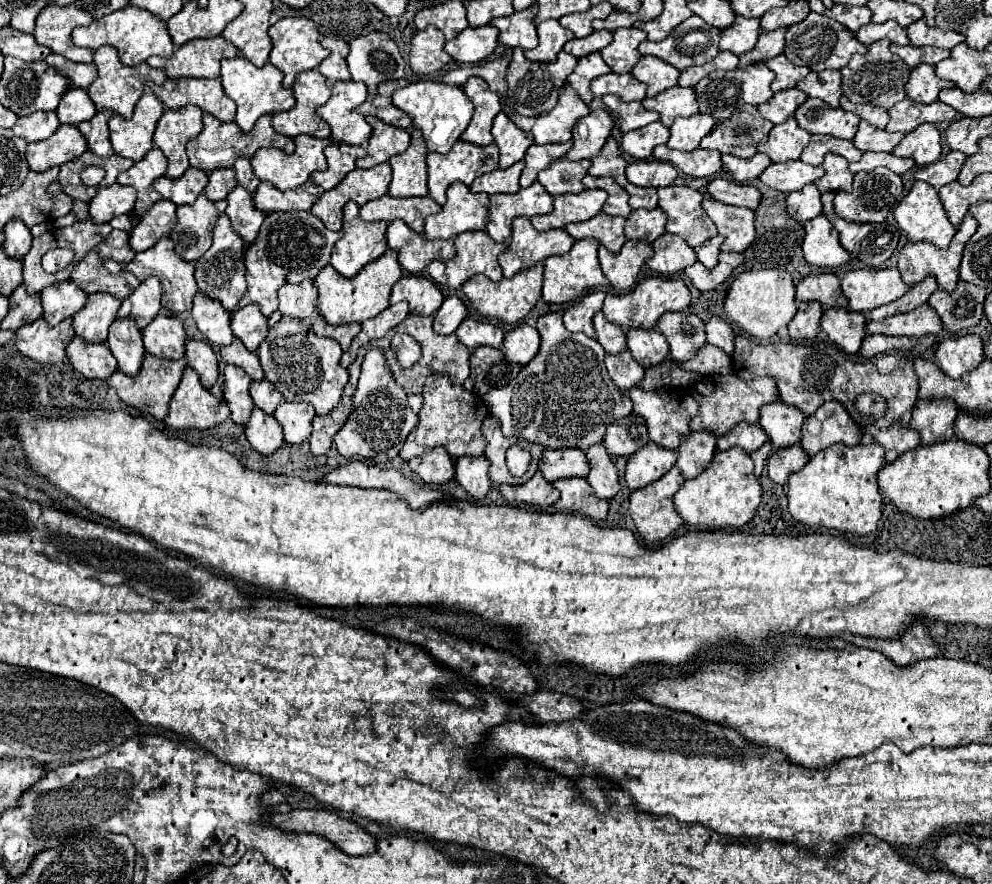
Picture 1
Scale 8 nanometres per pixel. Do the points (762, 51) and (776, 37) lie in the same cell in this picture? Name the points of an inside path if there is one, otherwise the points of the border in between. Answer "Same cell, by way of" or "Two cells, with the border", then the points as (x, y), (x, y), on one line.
Same cell, by way of (769, 44)

